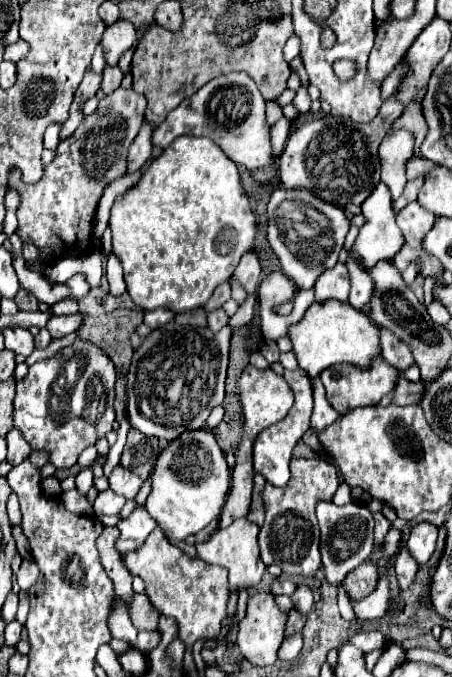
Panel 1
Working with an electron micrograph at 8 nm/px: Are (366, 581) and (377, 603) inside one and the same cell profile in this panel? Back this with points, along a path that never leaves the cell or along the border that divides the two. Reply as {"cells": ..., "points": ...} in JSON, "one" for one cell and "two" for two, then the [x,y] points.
{"cells":"two","points":[[354,601],[365,598],[366,596],[368,596],[368,594],[371,594],[376,589],[379,580],[379,571]]}

